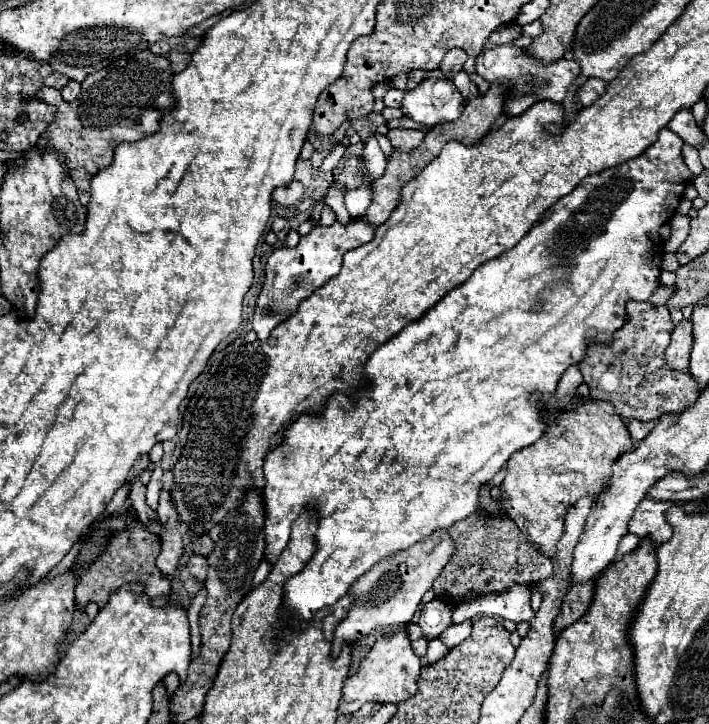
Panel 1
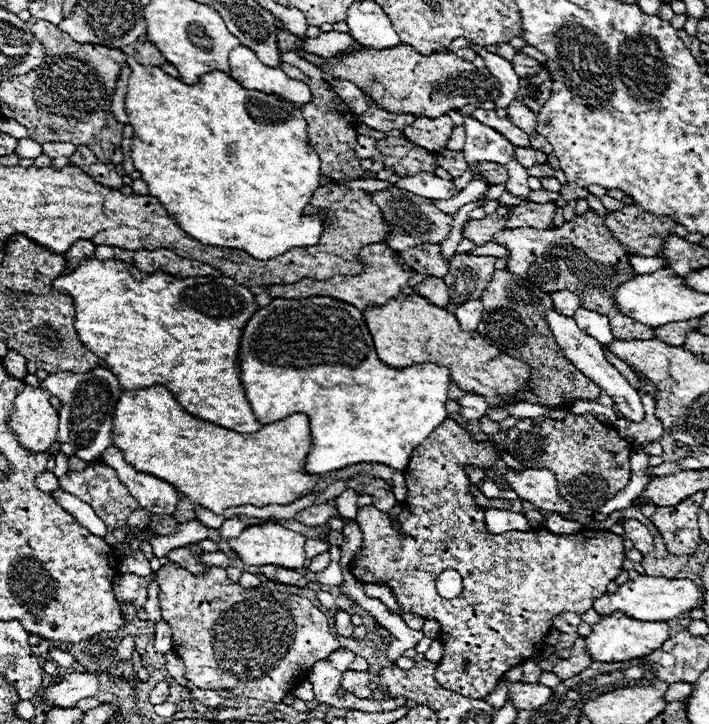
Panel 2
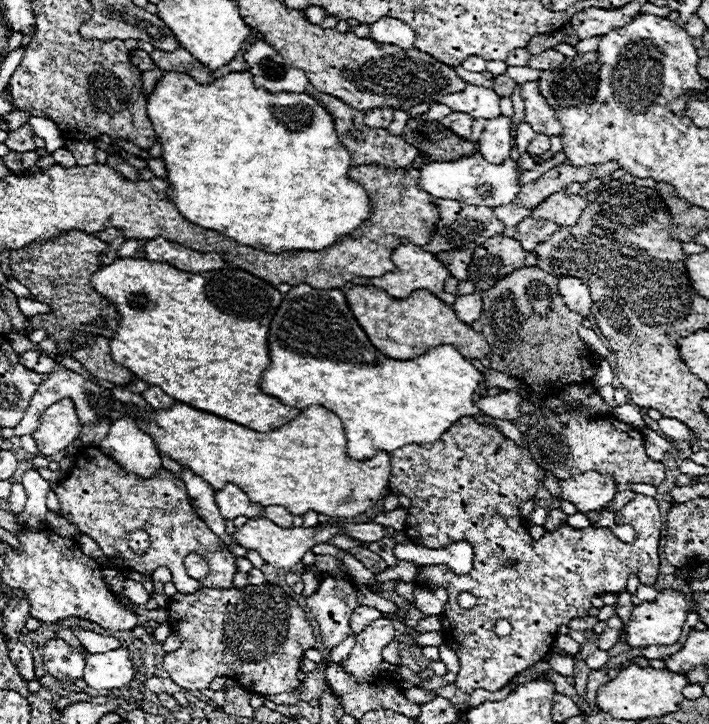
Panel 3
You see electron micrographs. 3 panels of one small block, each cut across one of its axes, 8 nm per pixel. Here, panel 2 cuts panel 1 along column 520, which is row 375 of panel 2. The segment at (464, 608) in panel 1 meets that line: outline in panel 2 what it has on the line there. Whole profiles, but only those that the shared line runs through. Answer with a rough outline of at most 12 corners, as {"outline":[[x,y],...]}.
{"outline":[[546,312],[564,356],[612,396],[622,418],[644,420],[636,388],[574,318]]}

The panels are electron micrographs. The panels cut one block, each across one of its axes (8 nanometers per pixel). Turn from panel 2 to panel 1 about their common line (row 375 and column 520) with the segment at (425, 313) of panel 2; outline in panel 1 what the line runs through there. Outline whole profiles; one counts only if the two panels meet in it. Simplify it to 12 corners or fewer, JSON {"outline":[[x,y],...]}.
{"outline":[[606,402],[542,406],[502,508],[546,556],[566,508],[598,498],[610,462],[634,448]]}

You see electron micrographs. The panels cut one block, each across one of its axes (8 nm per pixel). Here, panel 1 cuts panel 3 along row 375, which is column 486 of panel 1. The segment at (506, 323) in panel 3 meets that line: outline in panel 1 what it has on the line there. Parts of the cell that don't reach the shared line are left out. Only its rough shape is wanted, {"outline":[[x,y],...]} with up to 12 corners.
{"outline":[[476,508],[436,578],[454,606],[552,576],[506,514]]}

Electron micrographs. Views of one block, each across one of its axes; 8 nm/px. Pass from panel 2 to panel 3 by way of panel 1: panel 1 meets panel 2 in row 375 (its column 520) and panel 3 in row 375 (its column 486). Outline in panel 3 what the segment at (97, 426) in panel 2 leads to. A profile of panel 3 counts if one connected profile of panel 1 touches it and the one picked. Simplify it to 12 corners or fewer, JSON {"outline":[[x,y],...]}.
{"outline":[[58,364],[42,376],[14,434],[31,435],[42,412],[74,402],[82,426],[110,420],[114,396]]}

